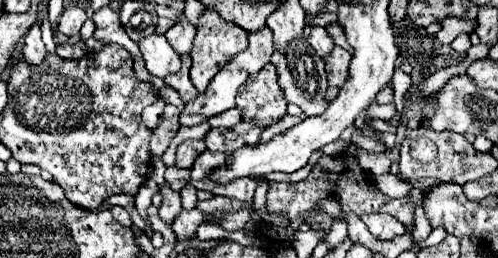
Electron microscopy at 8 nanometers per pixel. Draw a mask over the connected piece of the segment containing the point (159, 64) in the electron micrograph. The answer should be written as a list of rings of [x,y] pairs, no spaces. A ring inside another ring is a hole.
[[[154,33],[152,37],[138,41],[138,47],[144,55],[146,69],[150,71],[150,75],[164,79],[164,77],[180,71],[180,57],[176,57],[176,53],[172,53],[172,47],[168,45],[164,35],[160,37]]]

